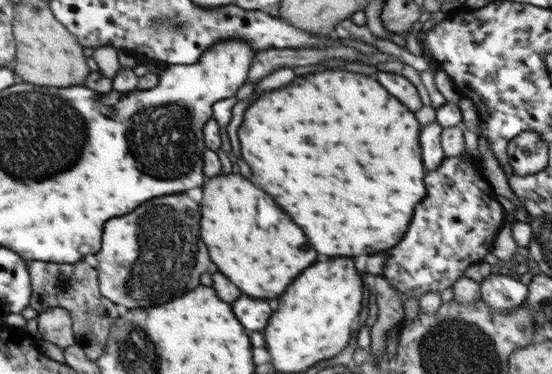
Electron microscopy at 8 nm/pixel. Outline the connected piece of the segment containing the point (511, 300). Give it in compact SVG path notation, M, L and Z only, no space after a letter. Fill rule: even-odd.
M503 270L498 274L488 274L479 283L479 290L480 299L489 306L492 313L506 313L523 304L527 285Z

